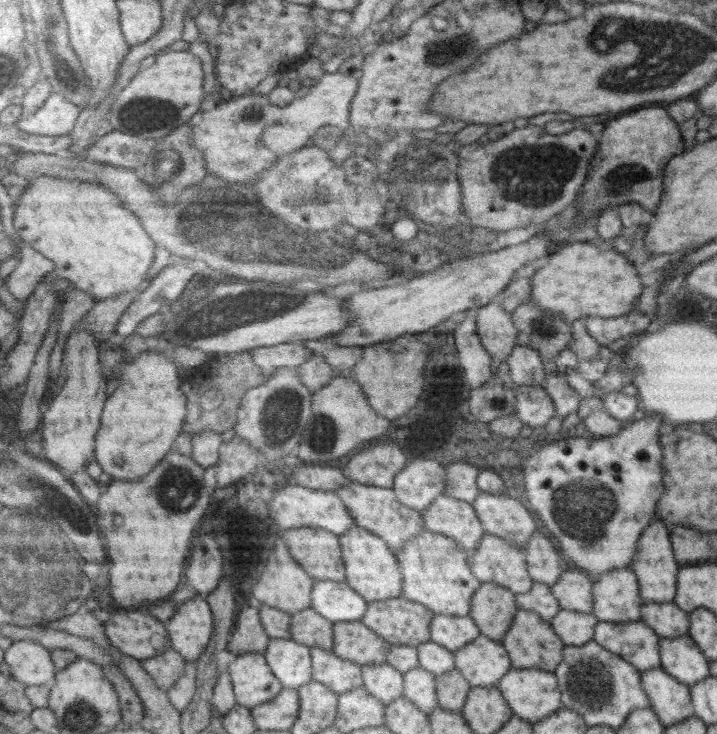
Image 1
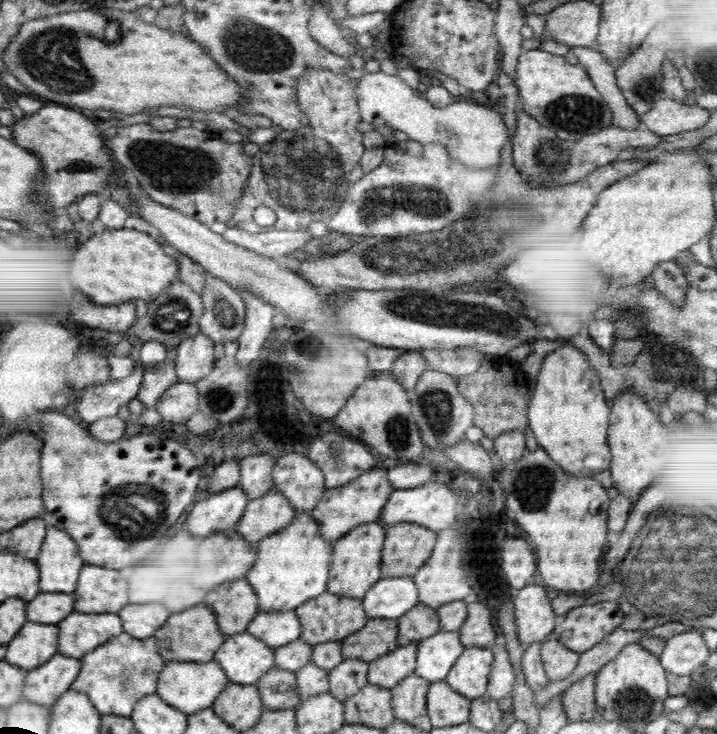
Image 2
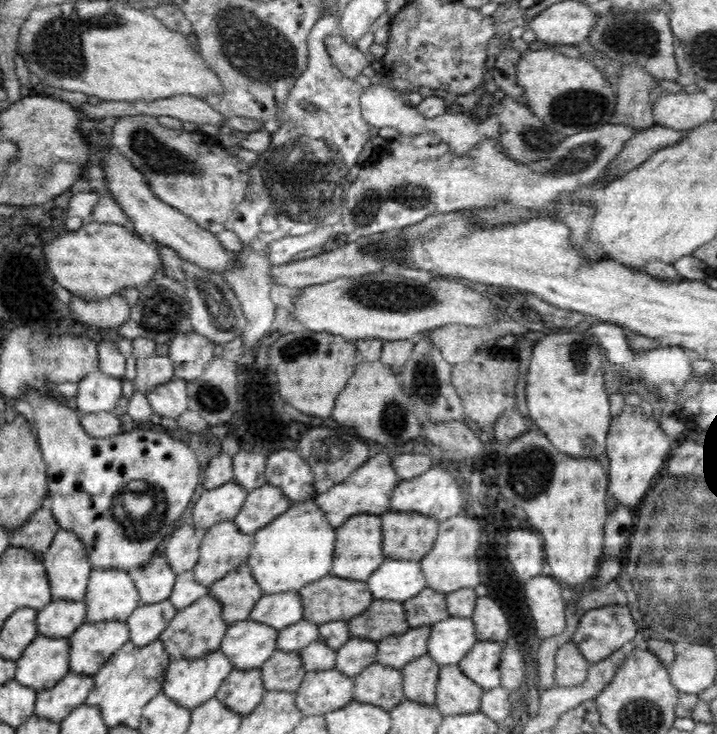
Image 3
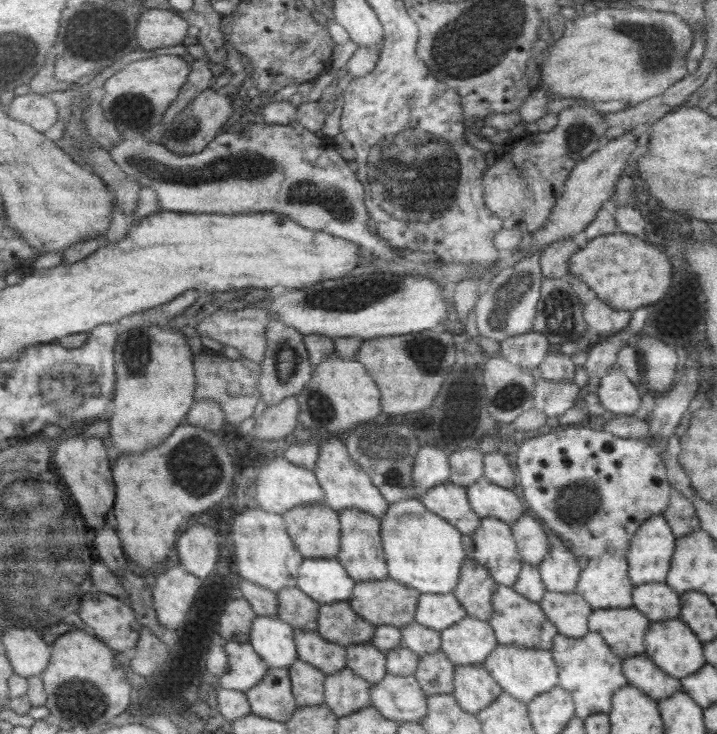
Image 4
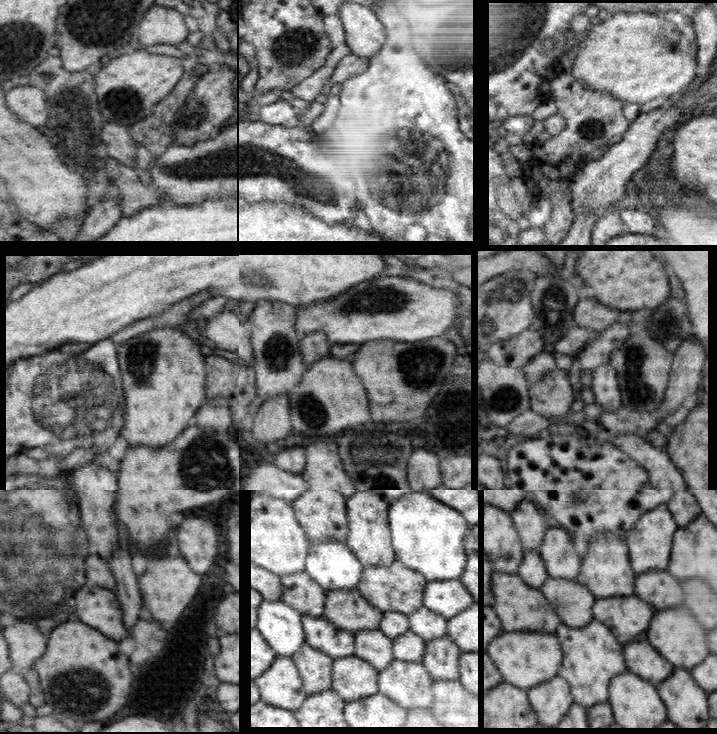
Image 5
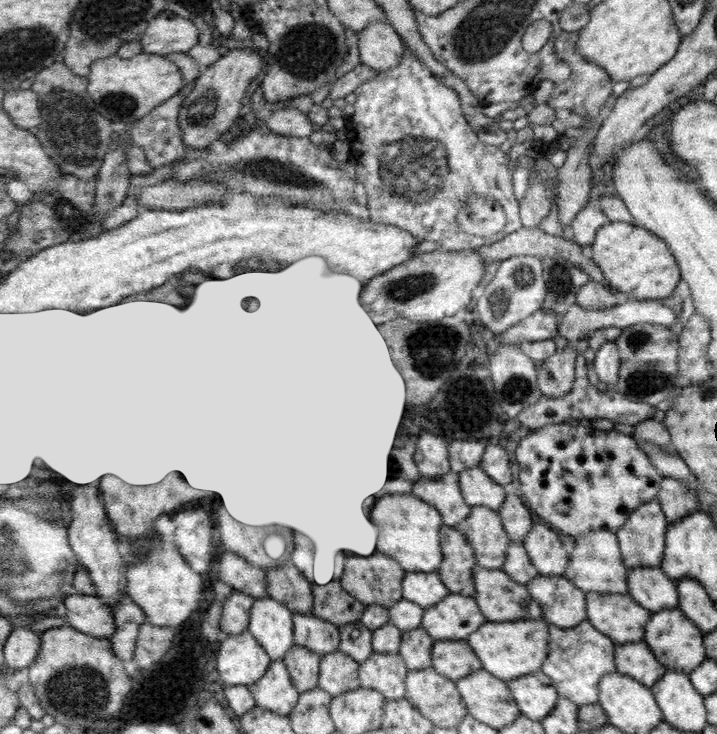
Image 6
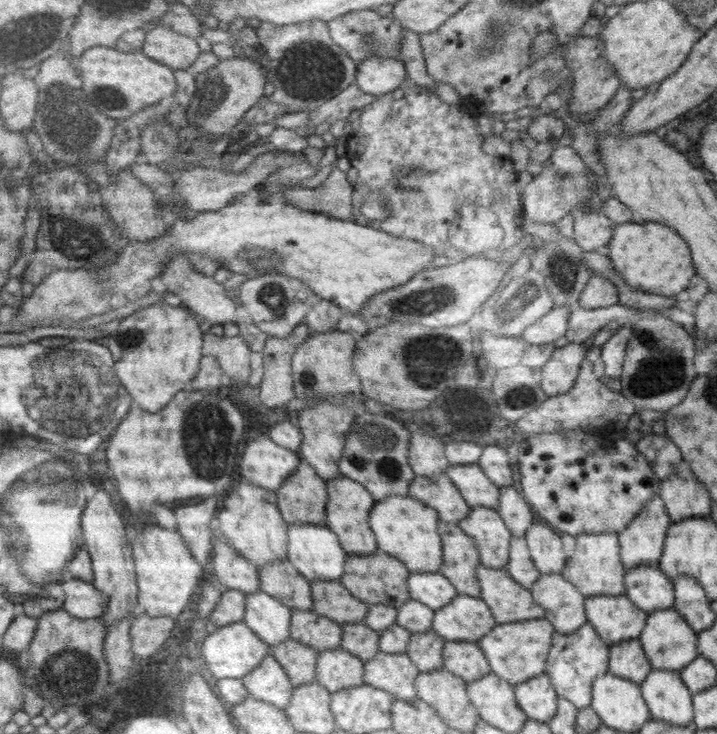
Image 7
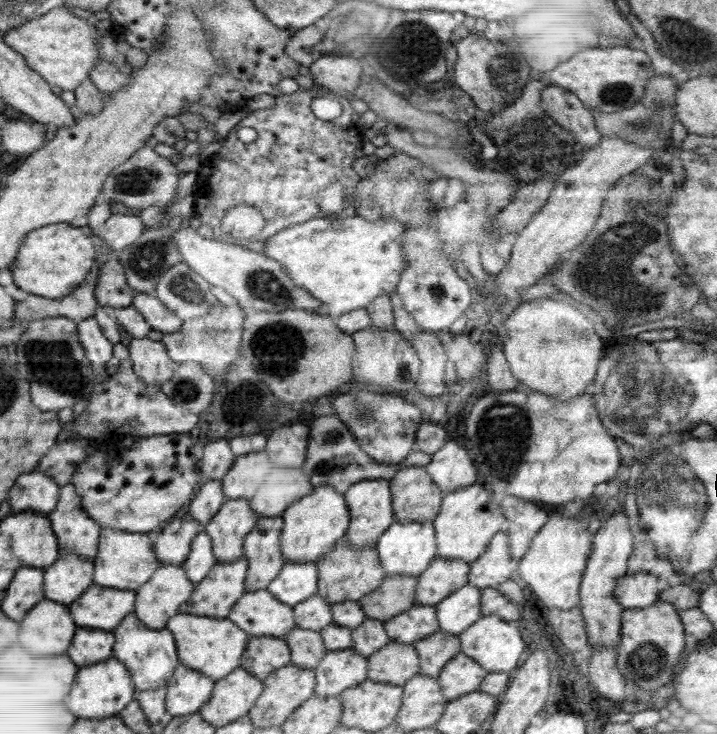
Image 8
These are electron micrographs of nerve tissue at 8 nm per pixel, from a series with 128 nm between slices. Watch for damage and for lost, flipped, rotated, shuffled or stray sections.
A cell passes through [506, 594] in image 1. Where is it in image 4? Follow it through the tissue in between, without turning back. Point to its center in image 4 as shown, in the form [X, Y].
[476, 590]

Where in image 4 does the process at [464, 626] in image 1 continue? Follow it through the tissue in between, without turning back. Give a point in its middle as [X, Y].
[440, 612]

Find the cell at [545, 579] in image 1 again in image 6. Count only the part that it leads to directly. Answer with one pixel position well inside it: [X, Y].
[518, 521]

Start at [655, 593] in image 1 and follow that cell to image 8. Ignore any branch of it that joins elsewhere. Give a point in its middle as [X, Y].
[75, 536]

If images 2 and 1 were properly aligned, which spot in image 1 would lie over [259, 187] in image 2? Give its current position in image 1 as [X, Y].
[461, 191]

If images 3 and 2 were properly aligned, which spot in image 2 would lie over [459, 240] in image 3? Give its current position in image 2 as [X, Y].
[477, 252]

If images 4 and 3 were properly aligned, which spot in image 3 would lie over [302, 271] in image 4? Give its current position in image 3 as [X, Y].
[405, 266]

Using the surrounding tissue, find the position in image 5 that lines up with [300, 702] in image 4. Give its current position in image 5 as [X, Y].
[312, 695]

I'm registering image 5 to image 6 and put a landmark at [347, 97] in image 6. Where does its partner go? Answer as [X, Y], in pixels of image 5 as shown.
[336, 96]

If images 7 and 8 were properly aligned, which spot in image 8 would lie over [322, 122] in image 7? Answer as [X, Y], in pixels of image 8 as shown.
[396, 111]

